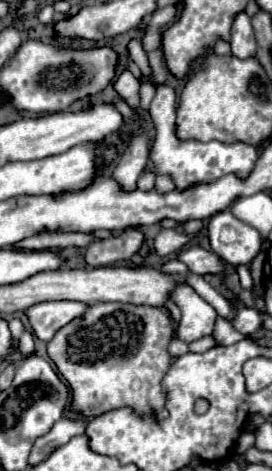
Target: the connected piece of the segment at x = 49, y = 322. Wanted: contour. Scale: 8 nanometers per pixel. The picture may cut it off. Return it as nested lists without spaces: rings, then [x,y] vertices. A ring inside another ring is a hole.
[[[47,301],[29,307],[25,313],[33,325],[33,333],[41,341],[51,341],[55,331],[71,323],[71,319],[83,317],[87,307],[89,307],[87,303],[79,303],[79,301]]]

